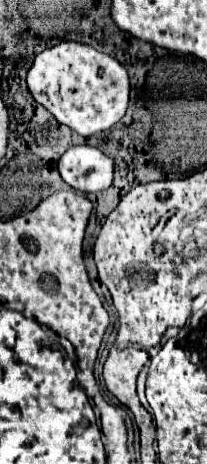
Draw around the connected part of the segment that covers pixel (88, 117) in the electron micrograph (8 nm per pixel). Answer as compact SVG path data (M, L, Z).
M61 42L37 54L27 74L27 86L35 102L51 116L81 136L93 136L115 126L127 112L129 76L109 54L79 42Z

